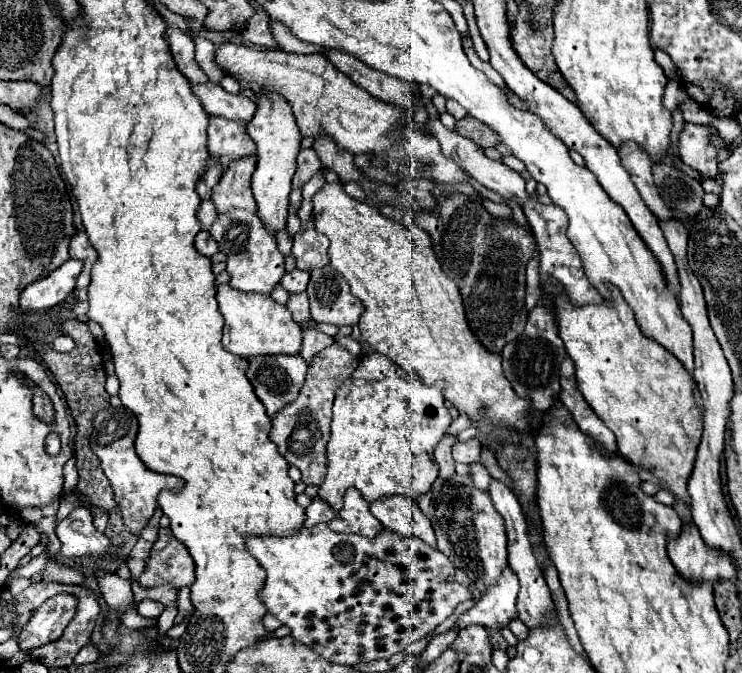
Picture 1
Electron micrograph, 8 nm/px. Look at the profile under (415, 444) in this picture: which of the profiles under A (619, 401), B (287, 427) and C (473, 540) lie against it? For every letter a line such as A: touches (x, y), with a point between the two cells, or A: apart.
A: apart
B: touches (331, 421)
C: touches (427, 490)

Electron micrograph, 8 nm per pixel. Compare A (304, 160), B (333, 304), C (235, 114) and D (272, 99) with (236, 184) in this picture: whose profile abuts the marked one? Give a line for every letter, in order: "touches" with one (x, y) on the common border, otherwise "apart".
A: apart
B: apart
C: apart
D: touches (251, 184)

